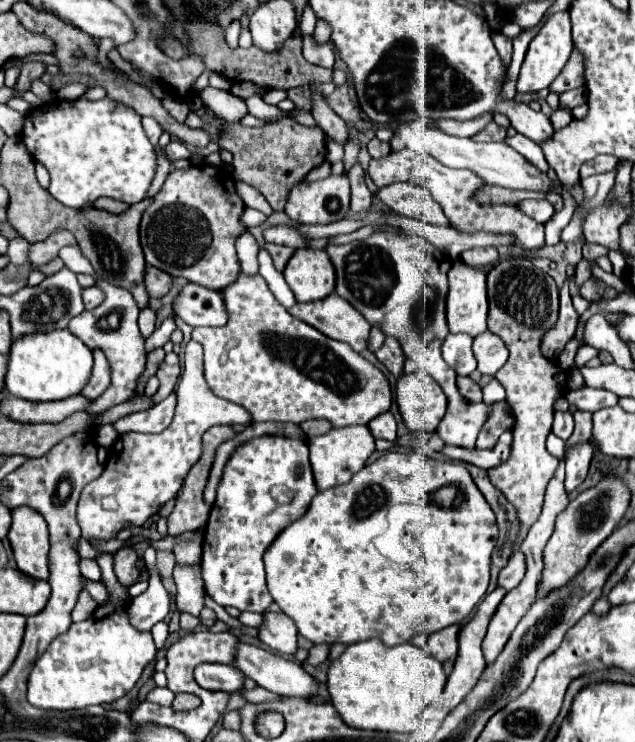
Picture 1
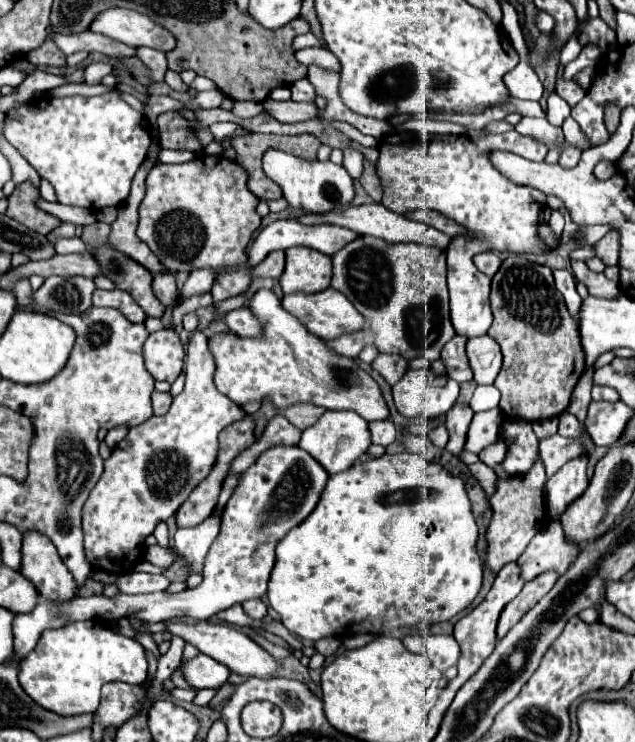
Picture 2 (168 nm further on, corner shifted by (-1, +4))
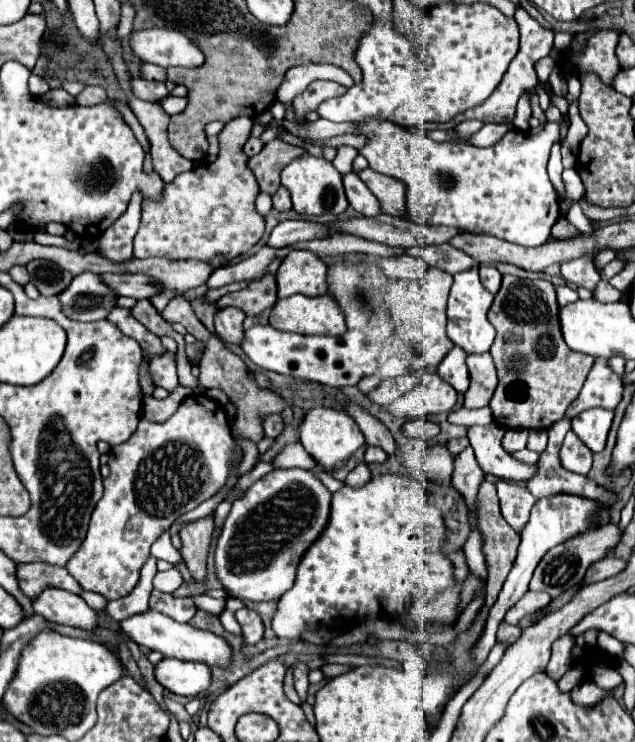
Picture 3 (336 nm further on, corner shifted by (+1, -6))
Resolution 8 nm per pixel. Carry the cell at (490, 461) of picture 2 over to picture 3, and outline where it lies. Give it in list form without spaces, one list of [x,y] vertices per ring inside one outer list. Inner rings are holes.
[[[499,478],[499,482],[495,486],[497,486],[497,492],[499,492],[503,518],[513,526],[515,532],[521,532],[527,518],[529,518],[529,510],[533,508],[533,504],[537,500],[533,498],[533,494],[529,494],[527,488],[517,486],[509,480]]]

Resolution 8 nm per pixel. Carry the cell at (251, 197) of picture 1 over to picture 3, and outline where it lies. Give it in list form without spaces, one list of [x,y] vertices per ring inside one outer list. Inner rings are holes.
[[[283,188],[277,190],[277,194],[273,196],[273,208],[277,212],[289,212],[291,210],[291,198],[289,198],[287,190],[283,190]]]

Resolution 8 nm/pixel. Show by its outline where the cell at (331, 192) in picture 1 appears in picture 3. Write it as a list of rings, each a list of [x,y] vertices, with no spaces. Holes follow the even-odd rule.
[[[305,154],[303,158],[297,158],[281,172],[281,186],[289,190],[293,200],[293,210],[297,214],[307,216],[321,216],[321,214],[341,214],[349,206],[341,182],[341,174],[333,168],[331,162],[325,158],[315,158],[311,154]]]

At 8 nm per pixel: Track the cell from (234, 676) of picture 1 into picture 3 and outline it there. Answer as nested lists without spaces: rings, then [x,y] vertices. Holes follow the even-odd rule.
[[[163,658],[155,666],[155,676],[173,694],[189,698],[203,694],[213,682],[213,674],[207,664],[181,662],[175,658]]]

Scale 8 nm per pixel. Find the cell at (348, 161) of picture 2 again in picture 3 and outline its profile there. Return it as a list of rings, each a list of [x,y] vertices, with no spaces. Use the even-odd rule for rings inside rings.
[[[355,172],[345,174],[343,176],[343,184],[345,184],[345,192],[347,192],[349,204],[359,214],[363,214],[363,216],[377,216],[381,212],[377,198],[371,194],[371,190],[363,184],[363,180]]]

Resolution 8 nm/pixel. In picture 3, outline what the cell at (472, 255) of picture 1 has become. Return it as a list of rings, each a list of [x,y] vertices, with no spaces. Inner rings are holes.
[[[481,264],[479,266],[479,274],[481,274],[481,284],[491,294],[497,294],[497,290],[501,286],[501,272],[495,266],[491,266],[491,264]]]

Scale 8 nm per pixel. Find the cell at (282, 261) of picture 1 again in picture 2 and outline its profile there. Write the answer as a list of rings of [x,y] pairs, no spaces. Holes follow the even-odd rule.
[[[283,250],[271,252],[259,266],[255,266],[251,270],[251,278],[273,278],[273,280],[277,280],[283,274],[283,266],[285,266],[285,252]]]

